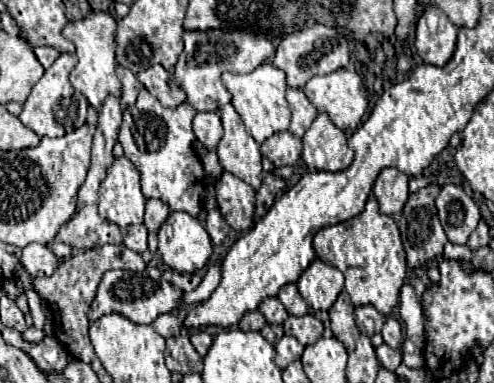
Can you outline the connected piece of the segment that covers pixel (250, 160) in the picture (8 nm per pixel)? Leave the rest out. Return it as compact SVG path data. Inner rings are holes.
M231 103L219 109L219 117L225 129L225 135L217 147L223 171L233 173L245 183L249 183L253 189L259 189L263 179L259 145L251 135L247 135L243 121Z

